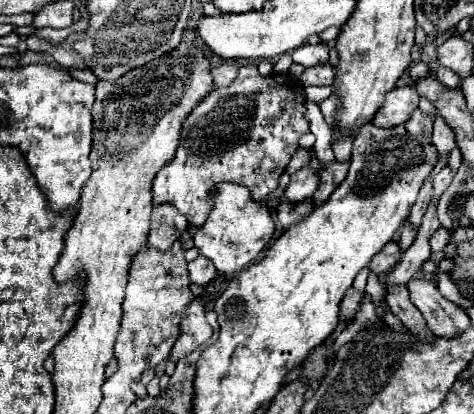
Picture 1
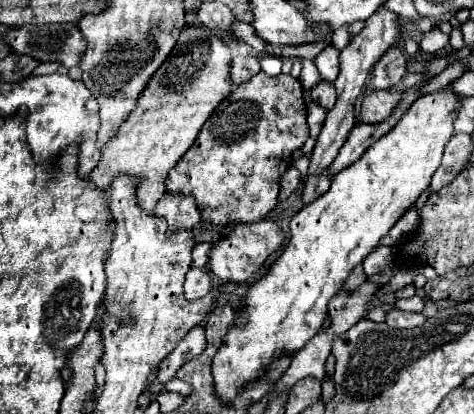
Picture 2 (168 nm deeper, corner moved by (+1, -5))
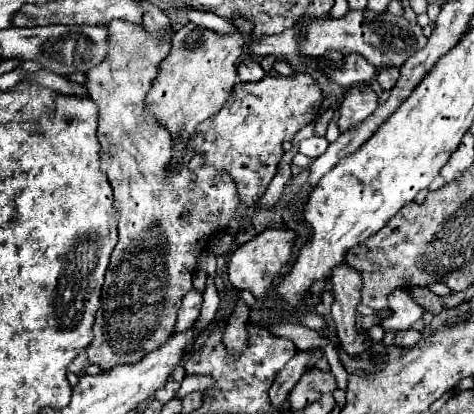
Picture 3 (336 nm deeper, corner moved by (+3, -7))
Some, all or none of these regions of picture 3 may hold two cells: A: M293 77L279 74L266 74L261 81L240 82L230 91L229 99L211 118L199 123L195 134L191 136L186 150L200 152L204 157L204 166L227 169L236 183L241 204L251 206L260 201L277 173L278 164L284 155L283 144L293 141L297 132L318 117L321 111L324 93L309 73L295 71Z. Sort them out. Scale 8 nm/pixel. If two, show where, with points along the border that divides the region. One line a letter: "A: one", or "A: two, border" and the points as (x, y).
A: one

